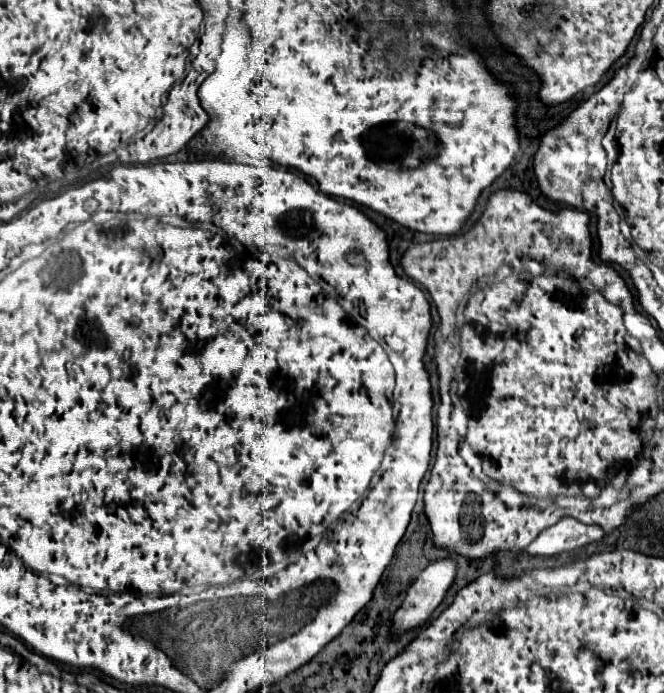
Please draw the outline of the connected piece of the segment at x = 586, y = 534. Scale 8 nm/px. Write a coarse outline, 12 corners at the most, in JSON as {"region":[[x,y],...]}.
{"region":[[573,517],[545,529],[527,547],[551,557],[603,539],[603,529]]}

